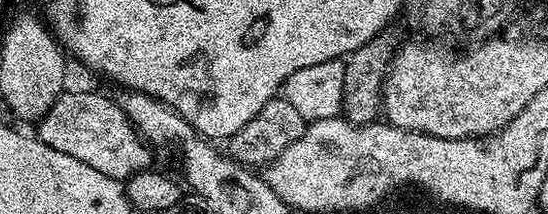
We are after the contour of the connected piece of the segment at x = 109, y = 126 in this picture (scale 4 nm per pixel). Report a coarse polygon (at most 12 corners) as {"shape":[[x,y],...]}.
{"shape":[[67,89],[38,119],[48,148],[125,180],[151,147],[106,94]]}

